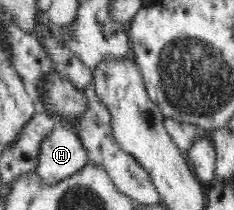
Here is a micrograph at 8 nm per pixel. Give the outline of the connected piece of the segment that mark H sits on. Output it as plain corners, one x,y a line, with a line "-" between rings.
57,125
43,141
36,171
35,182
53,185
80,171
88,164
88,152
70,129

